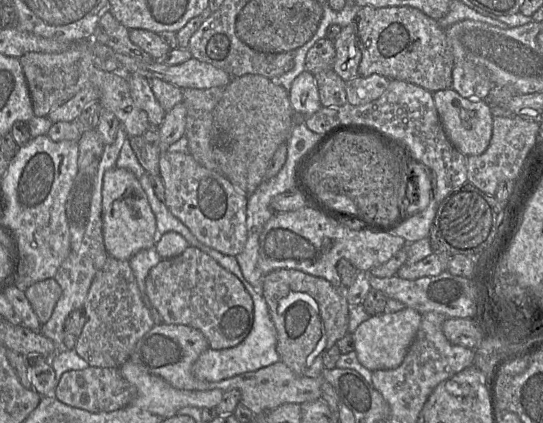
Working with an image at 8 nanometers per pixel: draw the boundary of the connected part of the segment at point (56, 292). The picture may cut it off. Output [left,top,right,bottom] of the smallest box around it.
[25,278,62,325]

